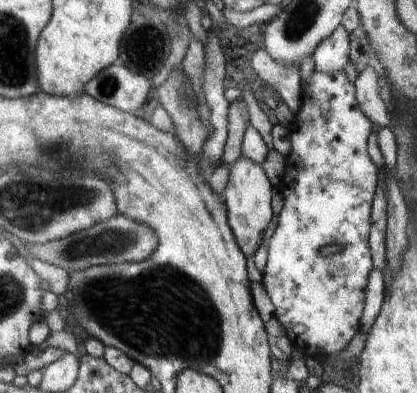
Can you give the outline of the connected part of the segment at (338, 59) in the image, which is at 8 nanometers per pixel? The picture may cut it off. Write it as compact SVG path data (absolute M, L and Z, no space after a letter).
M338 27L329 38L321 40L321 43L311 54L315 62L315 68L325 72L325 74L337 74L345 70L349 64L349 38L347 30Z

